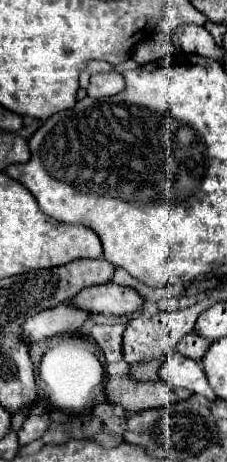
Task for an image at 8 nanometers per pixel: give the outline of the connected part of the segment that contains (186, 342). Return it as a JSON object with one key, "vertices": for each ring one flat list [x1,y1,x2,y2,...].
{"vertices":[[191,332,191,334,187,334,187,336,179,342,177,352,183,354,185,358,191,358,191,360,199,362,199,360,205,356,205,352,209,350,209,346,211,346,211,342,209,342,207,338,201,338,201,336,197,336,197,334]]}

